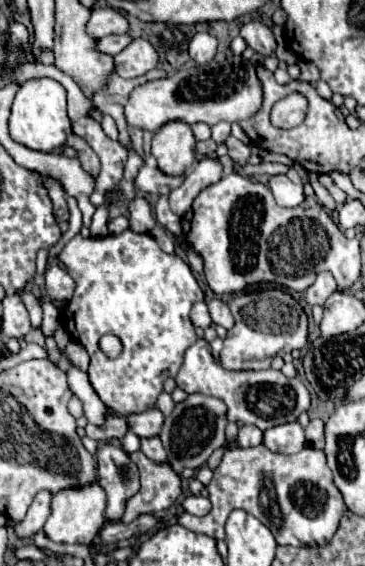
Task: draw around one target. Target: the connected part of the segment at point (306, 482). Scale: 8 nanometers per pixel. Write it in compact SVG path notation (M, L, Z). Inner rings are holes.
M265 445L251 449L229 449L206 489L212 504L211 513L195 517L183 513L179 525L205 533L213 539L225 539L225 521L233 509L243 509L257 517L273 535L277 545L293 547L325 547L335 535L341 513L345 509L343 497L331 481L331 471L325 463L325 453L305 447L295 455L271 453ZM311 495L311 503L309 503Z

